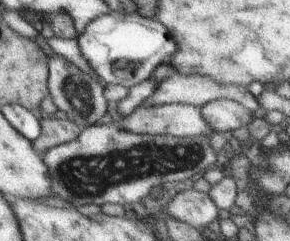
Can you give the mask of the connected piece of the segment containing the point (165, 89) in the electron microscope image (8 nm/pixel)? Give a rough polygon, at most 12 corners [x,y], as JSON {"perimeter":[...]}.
{"perimeter":[[175,72],[141,106],[201,108],[220,99],[264,112],[245,86]]}

